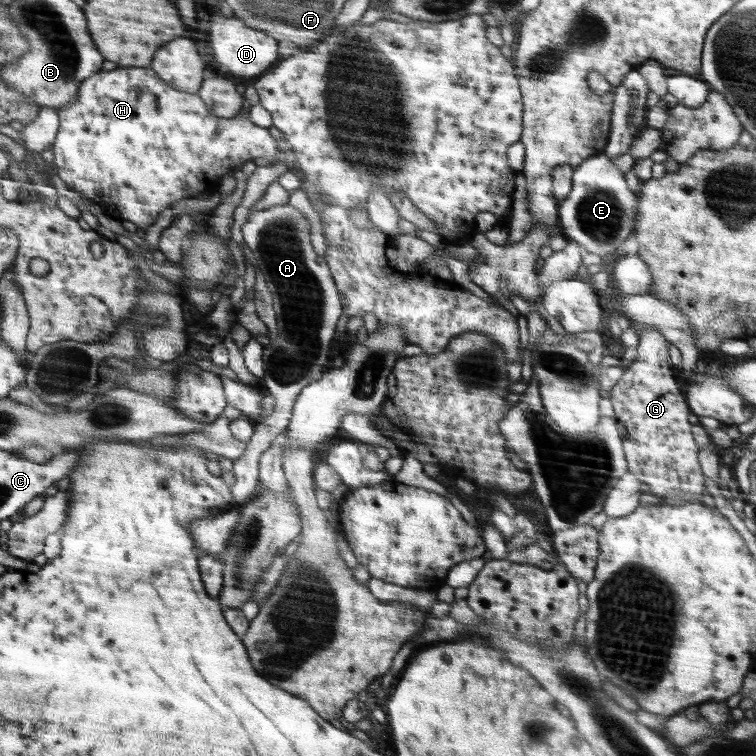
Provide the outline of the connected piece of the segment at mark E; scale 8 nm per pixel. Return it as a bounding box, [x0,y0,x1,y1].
[560,153,638,254]

